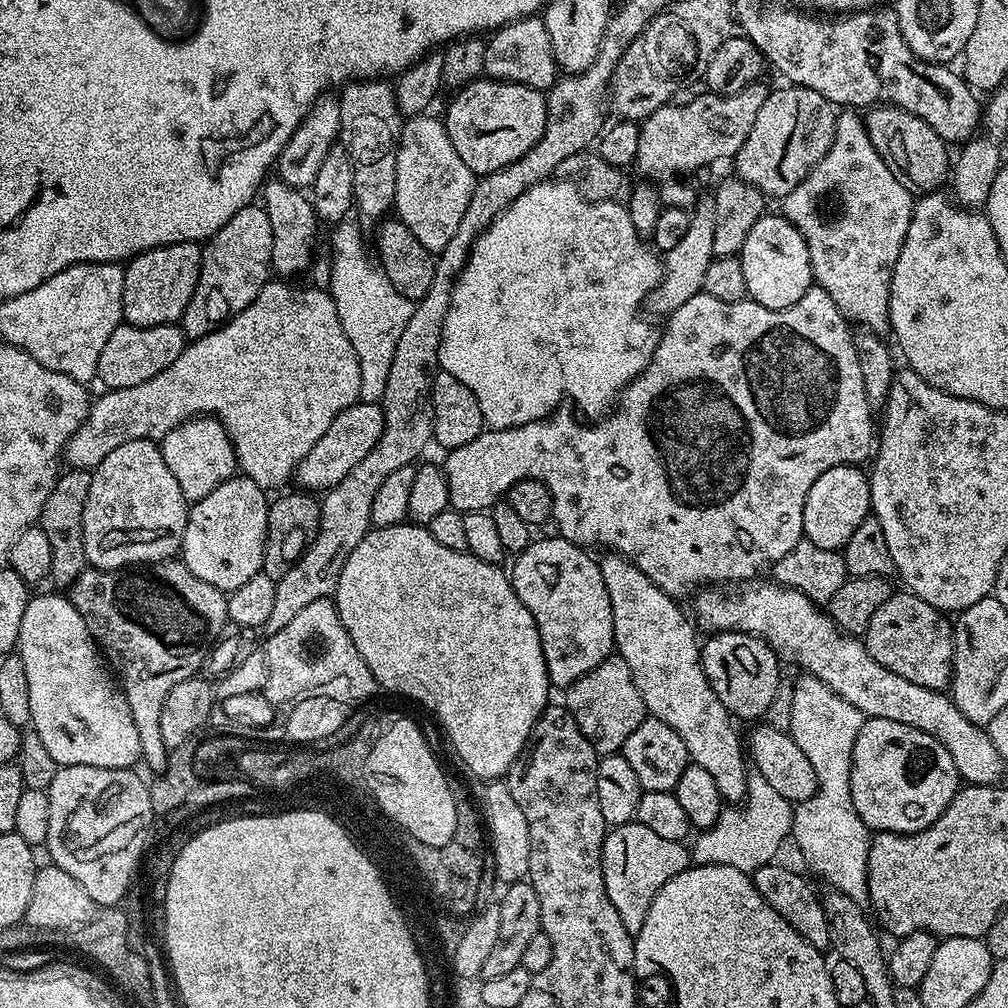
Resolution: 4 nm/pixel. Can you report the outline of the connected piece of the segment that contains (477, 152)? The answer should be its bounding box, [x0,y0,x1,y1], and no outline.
[442,78,548,177]

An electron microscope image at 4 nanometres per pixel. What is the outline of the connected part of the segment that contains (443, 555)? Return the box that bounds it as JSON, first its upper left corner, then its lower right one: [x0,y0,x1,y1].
[334,522,550,782]

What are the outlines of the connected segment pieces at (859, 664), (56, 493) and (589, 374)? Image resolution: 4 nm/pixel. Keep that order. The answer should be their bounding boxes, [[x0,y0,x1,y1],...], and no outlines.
[[694,578,1006,785],[38,467,92,586],[438,180,663,429]]

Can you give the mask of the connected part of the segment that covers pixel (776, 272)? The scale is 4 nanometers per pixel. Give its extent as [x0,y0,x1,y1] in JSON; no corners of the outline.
[738,214,813,310]

